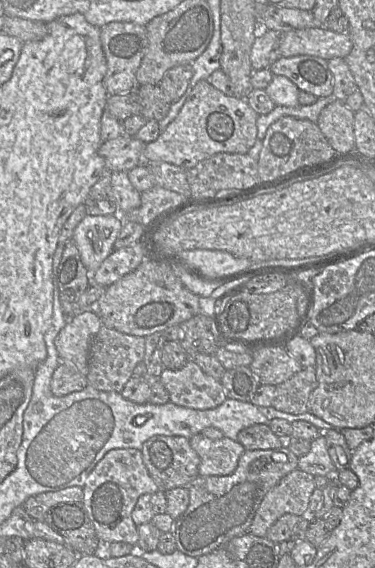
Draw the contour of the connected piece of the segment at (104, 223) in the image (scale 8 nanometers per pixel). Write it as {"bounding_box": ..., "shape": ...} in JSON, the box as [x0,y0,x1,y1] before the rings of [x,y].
{"bounding_box":[72,214,124,275],"shape":[[[87,214],[76,226],[72,239],[90,275],[113,252],[114,242],[123,224],[124,219],[120,214]]]}

